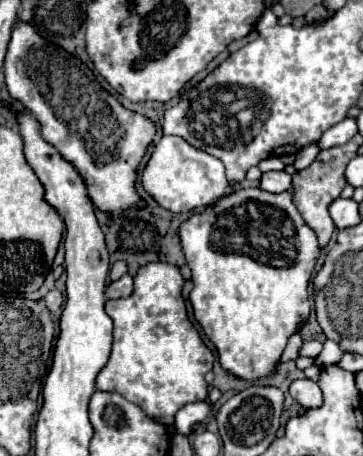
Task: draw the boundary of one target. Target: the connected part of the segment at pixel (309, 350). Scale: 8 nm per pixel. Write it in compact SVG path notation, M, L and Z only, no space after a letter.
M303 341L301 349L299 349L299 355L301 357L317 357L321 353L321 343L319 341Z

